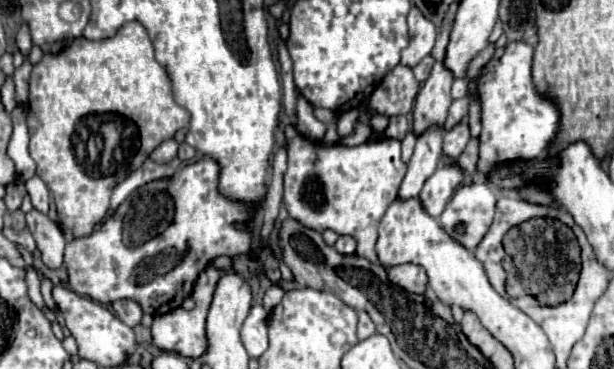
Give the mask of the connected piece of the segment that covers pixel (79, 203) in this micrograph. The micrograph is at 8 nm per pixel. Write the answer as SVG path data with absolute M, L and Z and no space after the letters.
M136 21L122 25L114 37L102 41L76 37L76 41L60 53L44 53L40 63L32 69L26 123L30 133L30 155L38 163L36 175L54 195L64 239L72 241L92 235L94 227L108 213L112 189L128 177L128 171L116 169L138 169L162 141L172 139L178 129L186 127L188 119L188 111L172 97L168 73L154 59L148 31Z

